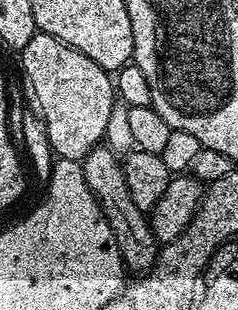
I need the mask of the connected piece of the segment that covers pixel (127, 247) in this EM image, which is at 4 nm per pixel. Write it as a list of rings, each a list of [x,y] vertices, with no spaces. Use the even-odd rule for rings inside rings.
[[[101,144],[87,154],[80,167],[87,186],[99,203],[107,223],[110,224],[112,238],[120,249],[125,271],[132,276],[143,276],[155,267],[161,243],[157,242],[147,215],[132,202],[125,182],[123,165],[115,157],[117,158],[117,155],[111,147]]]

